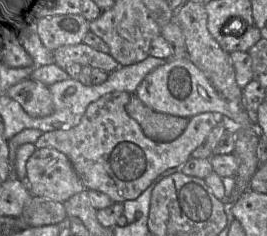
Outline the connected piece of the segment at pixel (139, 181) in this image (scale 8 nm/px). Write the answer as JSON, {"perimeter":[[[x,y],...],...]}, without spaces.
{"perimeter":[[[125,91],[102,96],[88,106],[76,127],[42,134],[35,142],[35,148],[53,148],[63,153],[85,189],[102,192],[113,203],[124,203],[138,198],[166,170],[183,167],[191,153],[223,120],[223,115],[218,113],[195,115],[189,119],[186,129],[177,139],[169,143],[156,143],[145,136],[140,125],[128,116],[126,105],[130,99],[131,94]]]}

